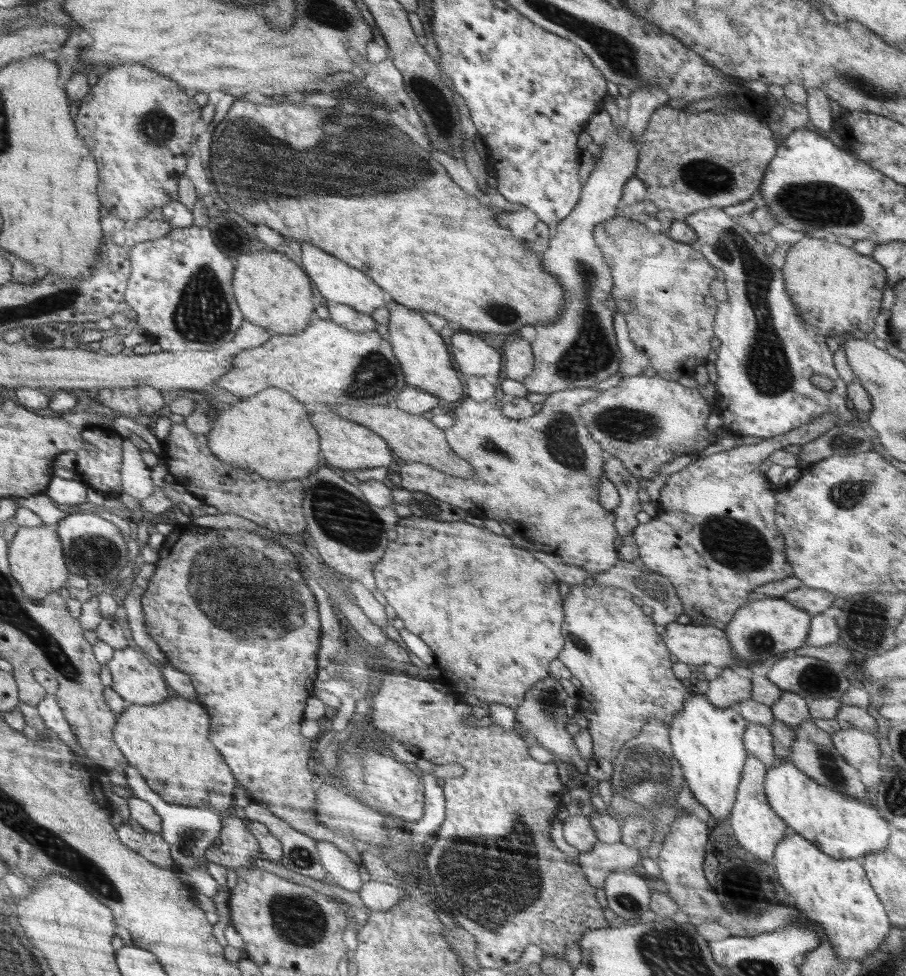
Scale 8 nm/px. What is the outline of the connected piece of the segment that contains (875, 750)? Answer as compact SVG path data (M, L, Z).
M848 728L833 734L832 743L848 765L859 769L864 762L878 760L882 755L876 733L878 730L872 734L860 728Z

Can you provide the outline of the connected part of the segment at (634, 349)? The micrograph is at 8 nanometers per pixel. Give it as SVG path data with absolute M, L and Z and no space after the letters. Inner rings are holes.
M618 311L618 315L613 321L613 327L616 328L618 346L623 354L622 366L618 369L619 375L622 377L642 375L642 368L648 366L649 358L646 358L645 351L632 341L624 312Z

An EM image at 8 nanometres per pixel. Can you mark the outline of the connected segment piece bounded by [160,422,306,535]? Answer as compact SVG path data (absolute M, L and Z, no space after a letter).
M172 422L168 442L162 443L161 458L187 492L194 494L203 504L215 506L220 513L236 514L280 535L298 535L306 528L304 522L304 496L301 479L273 480L260 478L248 468L230 466L222 462L208 447L209 435L192 434L184 424Z

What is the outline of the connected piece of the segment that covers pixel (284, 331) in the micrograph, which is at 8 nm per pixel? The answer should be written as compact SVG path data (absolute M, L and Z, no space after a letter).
M276 250L260 251L242 254L236 262L234 291L238 290L238 303L248 322L272 330L274 335L298 335L308 327L310 316L314 314L316 296L312 296L311 279L288 255Z

